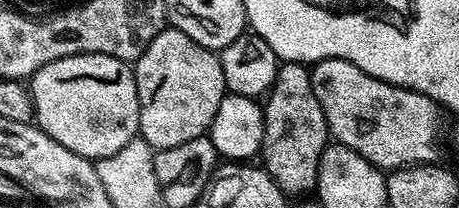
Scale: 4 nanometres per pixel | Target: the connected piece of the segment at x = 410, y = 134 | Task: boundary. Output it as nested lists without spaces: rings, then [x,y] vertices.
[[[327,58],[315,63],[310,73],[314,96],[318,96],[322,116],[326,116],[329,135],[339,145],[358,152],[358,156],[362,156],[370,164],[385,172],[400,170],[403,166],[419,166],[437,161],[436,121],[439,120],[441,111],[434,100],[413,90],[386,84],[386,80],[378,80],[362,72],[362,68],[358,68],[358,64],[350,64],[350,60]]]

